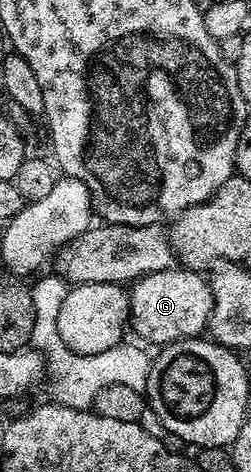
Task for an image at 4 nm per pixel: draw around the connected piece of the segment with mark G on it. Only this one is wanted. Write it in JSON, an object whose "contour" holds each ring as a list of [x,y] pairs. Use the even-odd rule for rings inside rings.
{"contour":[[[175,266],[141,276],[129,285],[130,319],[129,327],[147,345],[165,346],[177,340],[198,338],[207,331],[212,310],[210,281],[203,273],[192,272],[185,266]],[[150,343],[150,344],[149,344]]]}

